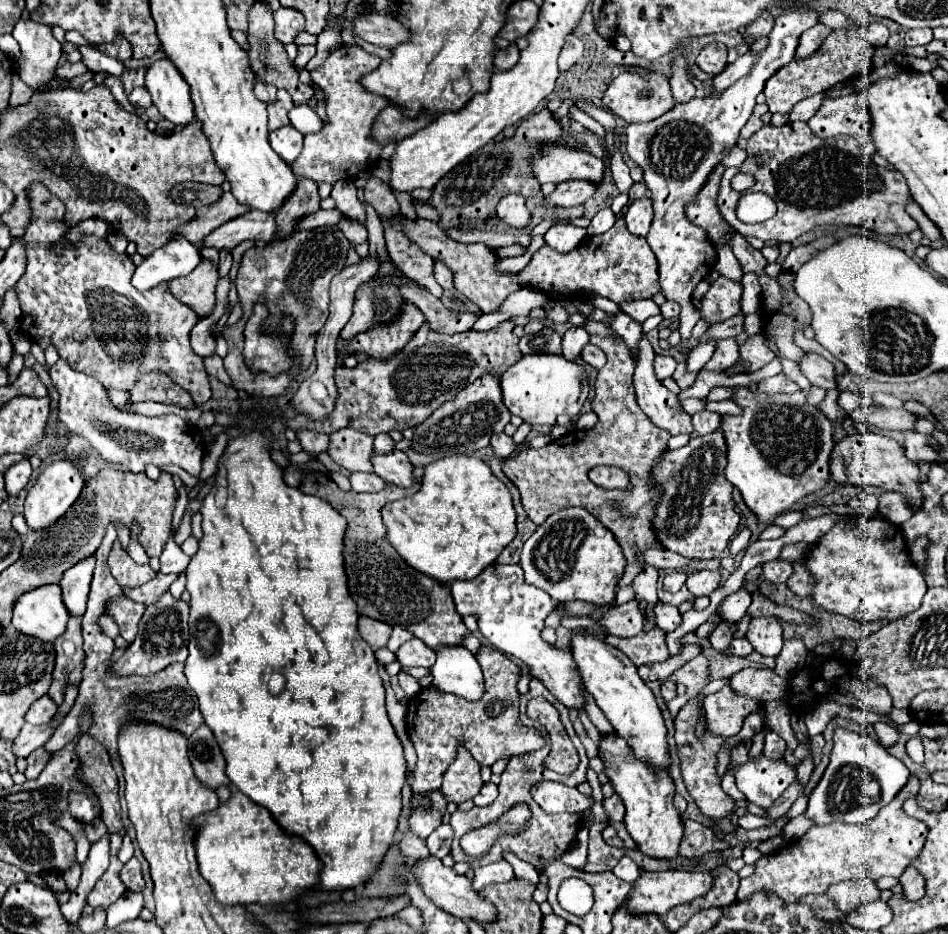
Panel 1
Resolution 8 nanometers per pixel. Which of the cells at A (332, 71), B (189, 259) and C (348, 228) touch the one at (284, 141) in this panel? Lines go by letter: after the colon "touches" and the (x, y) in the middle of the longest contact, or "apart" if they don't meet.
A: touches (301, 150)
B: apart
C: apart

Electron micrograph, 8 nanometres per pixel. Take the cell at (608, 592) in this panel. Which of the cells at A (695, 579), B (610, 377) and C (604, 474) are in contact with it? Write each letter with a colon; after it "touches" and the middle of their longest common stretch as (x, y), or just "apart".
A: apart
B: touches (602, 525)
C: apart

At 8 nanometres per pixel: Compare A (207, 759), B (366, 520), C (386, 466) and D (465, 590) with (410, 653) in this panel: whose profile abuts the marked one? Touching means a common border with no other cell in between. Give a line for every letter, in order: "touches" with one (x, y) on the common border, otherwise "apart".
A: apart
B: touches (423, 642)
C: apart
D: apart

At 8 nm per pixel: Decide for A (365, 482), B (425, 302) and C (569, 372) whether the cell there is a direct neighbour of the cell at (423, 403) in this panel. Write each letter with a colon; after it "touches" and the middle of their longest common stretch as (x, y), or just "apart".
A: apart
B: touches (445, 333)
C: touches (510, 365)

